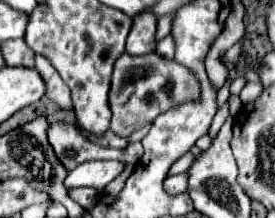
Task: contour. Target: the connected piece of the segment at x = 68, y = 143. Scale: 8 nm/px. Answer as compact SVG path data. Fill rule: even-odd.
M53 122L47 128L49 144L55 150L55 156L67 170L75 170L79 164L89 160L119 160L125 164L137 164L143 156L141 142L133 142L127 150L113 150L99 144L93 144L85 138L77 126L67 122Z

